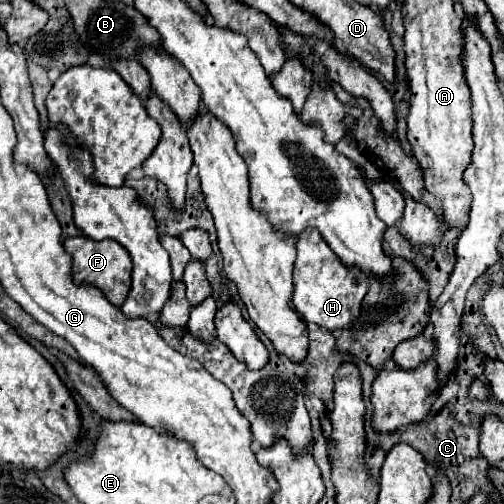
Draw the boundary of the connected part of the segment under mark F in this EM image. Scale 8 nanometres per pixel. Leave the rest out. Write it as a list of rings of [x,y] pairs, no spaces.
[[[70,237],[64,241],[64,249],[66,253],[72,255],[72,277],[76,283],[88,283],[88,285],[94,285],[98,287],[104,297],[120,307],[130,291],[130,275],[132,275],[132,261],[130,261],[130,255],[128,251],[116,243],[116,241],[110,241],[110,239],[104,239],[104,241],[94,241],[94,239],[88,239],[88,237]]]

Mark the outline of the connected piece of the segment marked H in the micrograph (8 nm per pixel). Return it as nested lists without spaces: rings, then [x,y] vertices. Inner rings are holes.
[[[306,229],[298,235],[298,257],[294,267],[294,309],[308,323],[316,323],[322,329],[338,331],[352,329],[360,313],[360,303],[368,291],[368,277],[354,269],[346,267],[322,239],[318,229]]]

